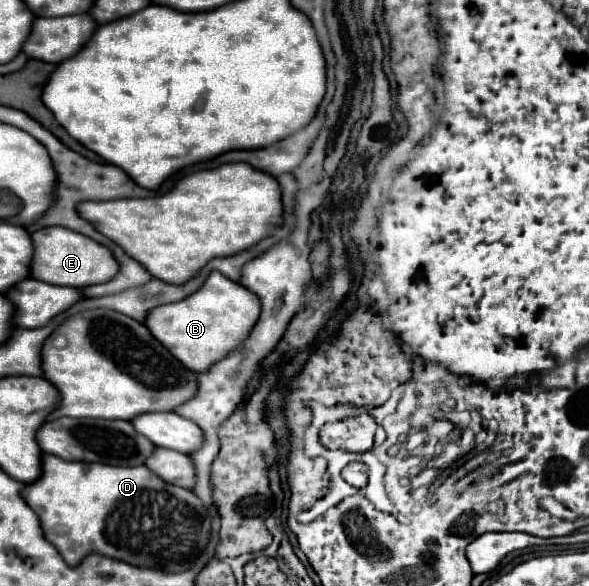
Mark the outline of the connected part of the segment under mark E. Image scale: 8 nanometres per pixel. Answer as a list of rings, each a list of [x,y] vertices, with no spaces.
[[[43,227],[41,231],[35,231],[31,239],[35,245],[33,279],[39,279],[51,285],[89,287],[97,283],[107,283],[119,273],[119,263],[115,261],[113,253],[105,245],[77,231],[69,231],[67,227]]]

